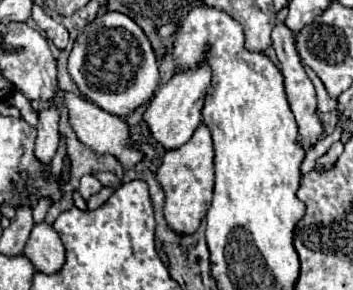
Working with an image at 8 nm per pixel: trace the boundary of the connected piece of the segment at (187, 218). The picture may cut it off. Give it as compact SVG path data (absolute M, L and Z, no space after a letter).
M200 122L190 142L178 146L178 150L166 152L156 178L162 184L164 194L166 194L164 218L168 226L178 234L196 232L200 226L200 220L206 216L210 208L212 190L214 190L214 148L212 148L212 136L206 124Z

